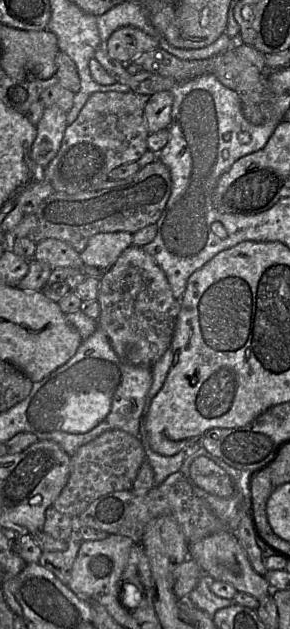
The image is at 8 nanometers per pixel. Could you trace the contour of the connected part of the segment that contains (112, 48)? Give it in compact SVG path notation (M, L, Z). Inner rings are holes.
M125 26L110 35L104 48L111 58L121 63L130 63L145 52L160 47L159 45L159 37L149 36L133 26Z

